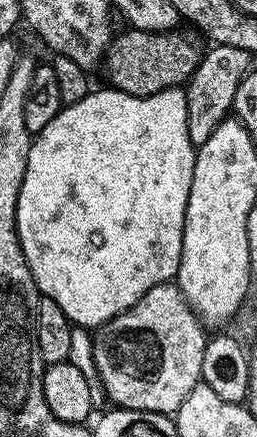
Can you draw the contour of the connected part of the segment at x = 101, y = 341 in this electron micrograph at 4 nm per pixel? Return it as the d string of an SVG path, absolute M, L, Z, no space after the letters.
M174 283L150 287L150 291L146 291L138 303L134 303L134 307L100 326L93 337L96 338L92 341L92 361L104 384L104 393L112 400L113 406L172 415L182 407L186 395L201 384L202 355L208 346L206 329Z

